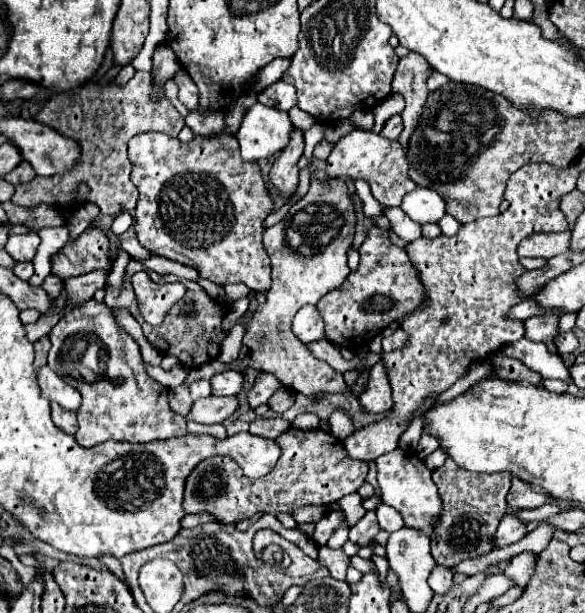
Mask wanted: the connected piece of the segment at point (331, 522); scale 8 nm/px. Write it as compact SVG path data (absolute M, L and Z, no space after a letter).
M329 511L321 521L315 523L315 531L313 531L313 539L319 543L319 545L325 545L327 539L333 535L333 531L339 527L339 523L343 523L343 513L337 513L337 511Z

